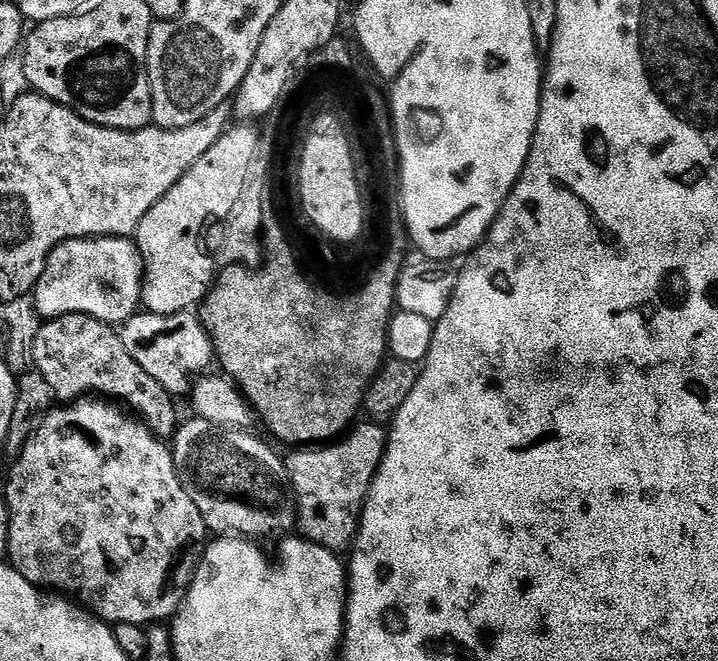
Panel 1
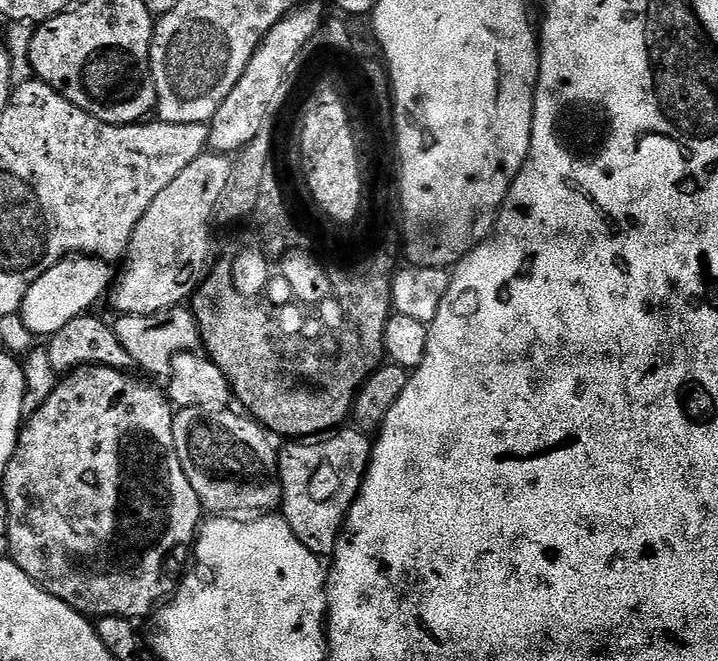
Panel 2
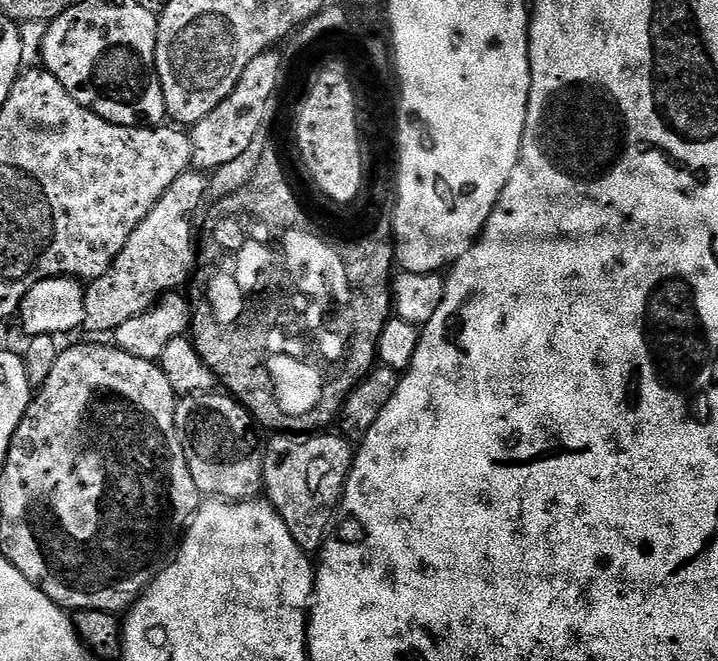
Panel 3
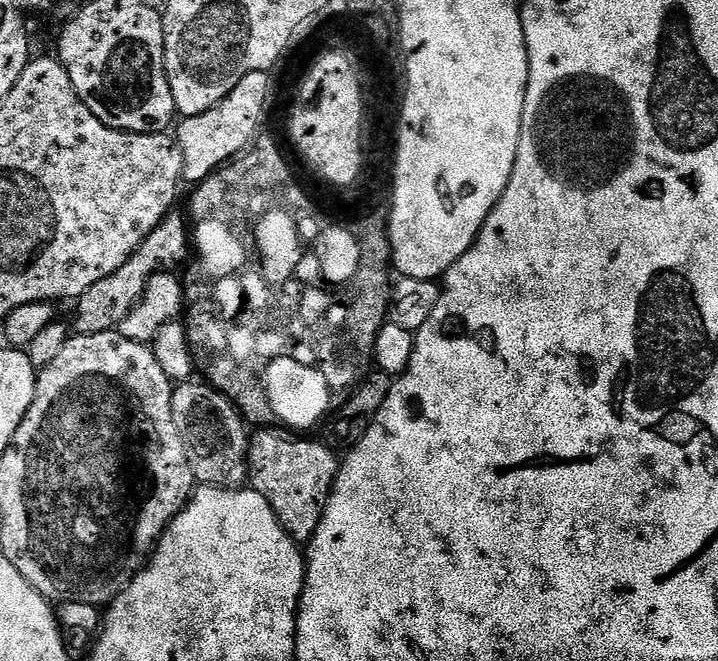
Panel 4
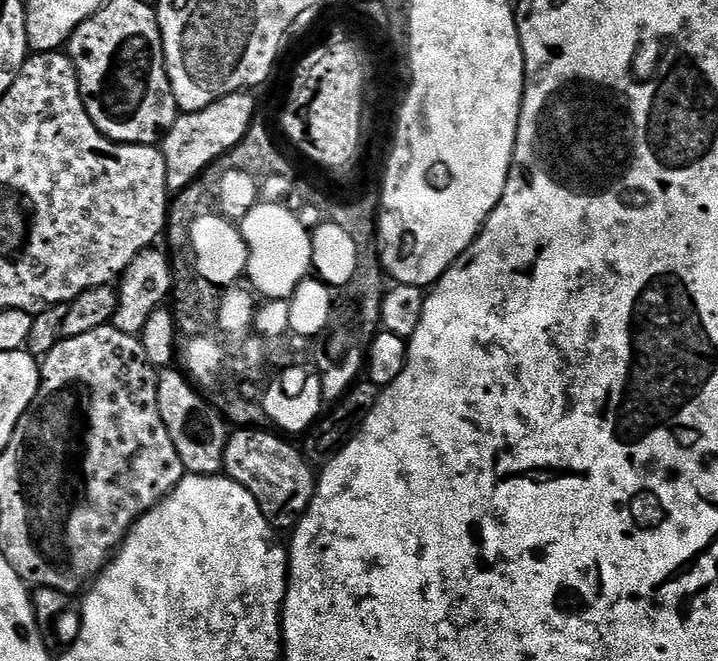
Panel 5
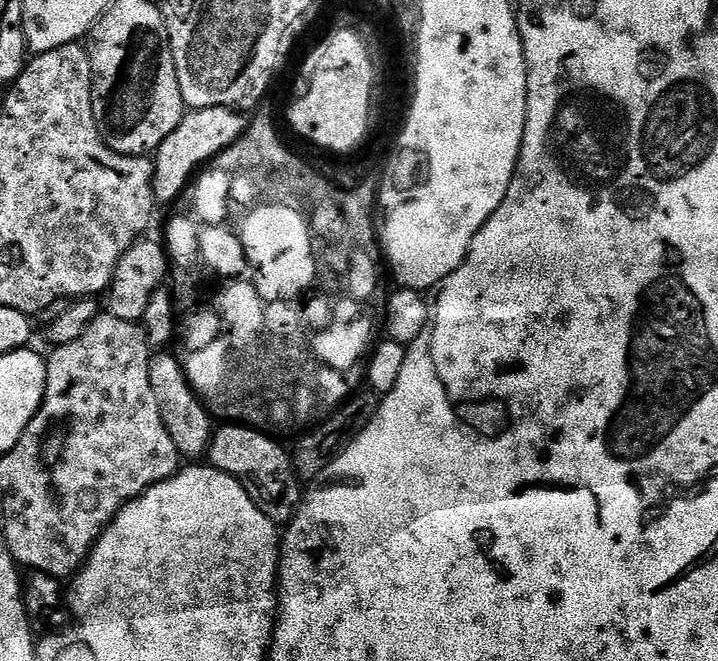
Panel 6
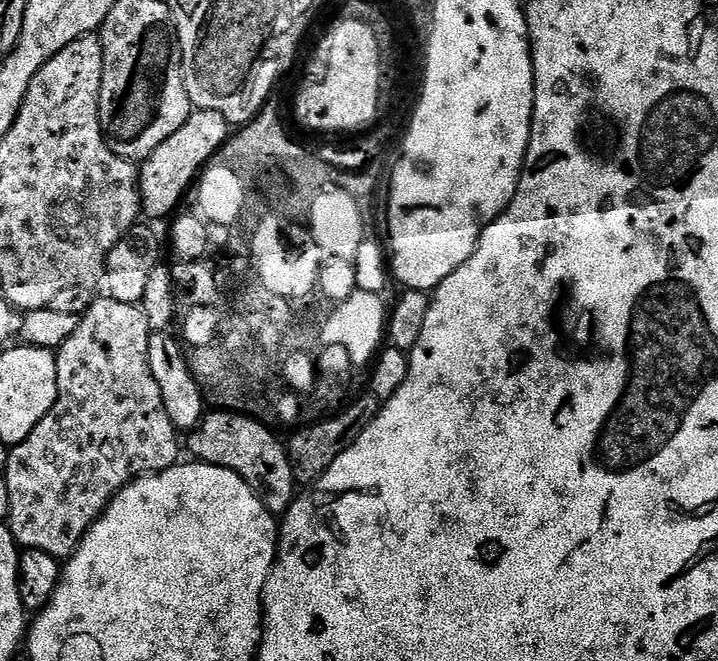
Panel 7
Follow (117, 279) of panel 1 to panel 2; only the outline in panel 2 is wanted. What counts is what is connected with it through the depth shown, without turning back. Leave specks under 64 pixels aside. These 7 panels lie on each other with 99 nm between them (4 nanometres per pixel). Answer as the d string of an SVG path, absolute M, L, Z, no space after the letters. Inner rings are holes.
M74 256L59 260L53 268L47 268L30 286L22 302L18 315L24 320L33 337L51 338L66 322L91 313L100 299L109 295L114 283L114 268L107 260L97 260L94 256Z

